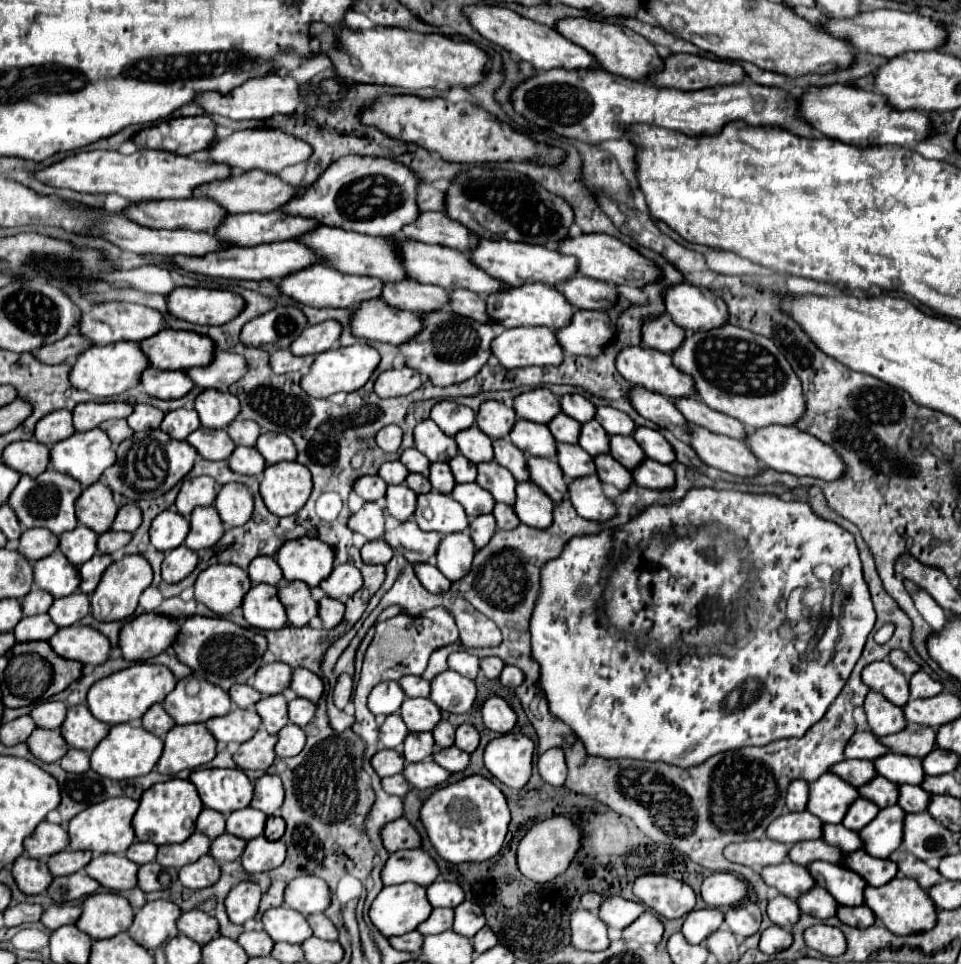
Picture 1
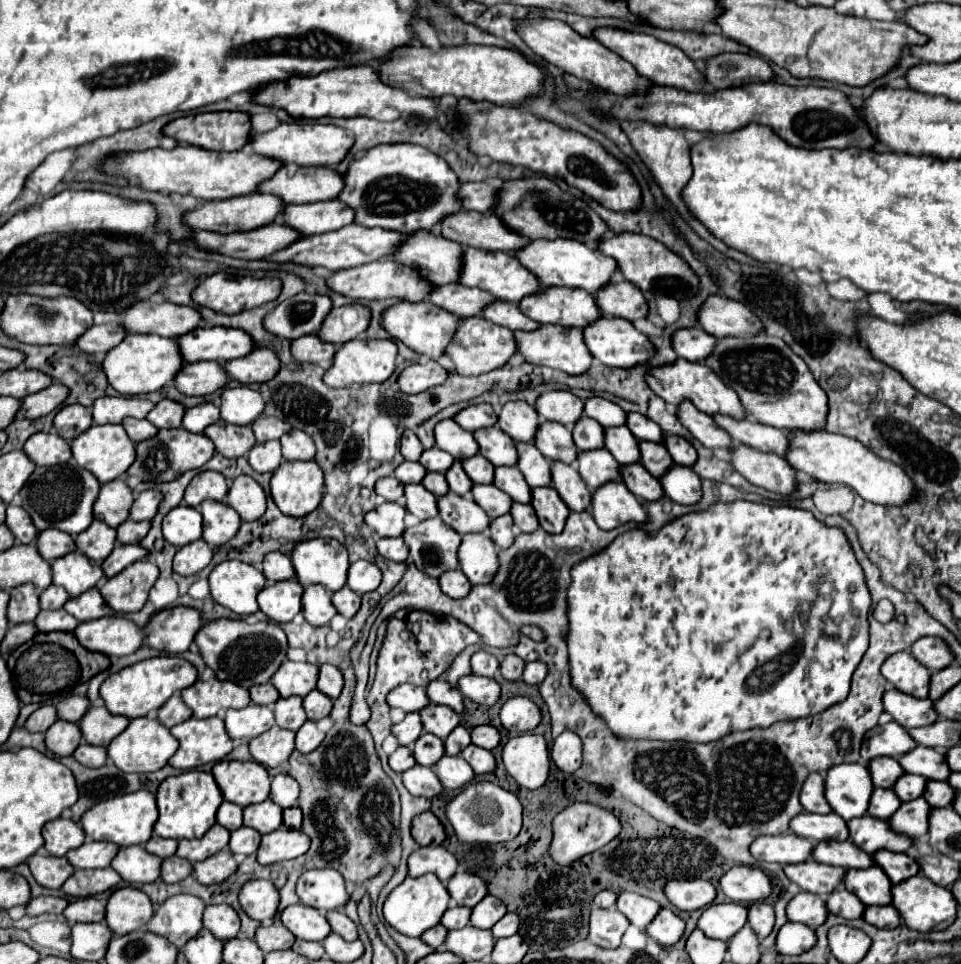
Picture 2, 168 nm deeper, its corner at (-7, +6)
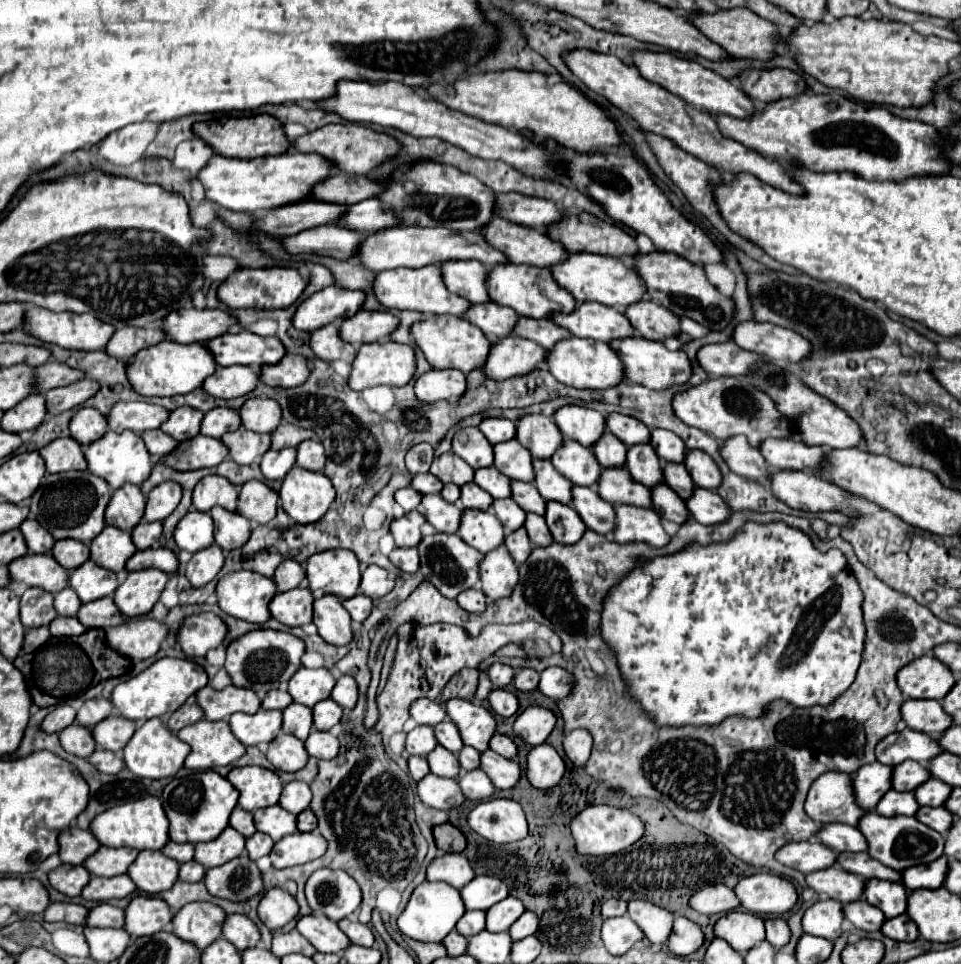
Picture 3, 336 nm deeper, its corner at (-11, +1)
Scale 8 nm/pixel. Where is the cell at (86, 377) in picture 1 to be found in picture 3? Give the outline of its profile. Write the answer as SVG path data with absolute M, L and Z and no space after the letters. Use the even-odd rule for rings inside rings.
M165 339L153 347L137 353L137 359L133 363L129 363L129 367L127 367L127 375L129 375L133 389L137 393L141 393L143 397L153 397L153 395L173 397L173 395L185 395L185 393L199 389L203 385L203 381L215 373L215 369L217 369L215 357L207 349L205 343L181 345L181 343Z

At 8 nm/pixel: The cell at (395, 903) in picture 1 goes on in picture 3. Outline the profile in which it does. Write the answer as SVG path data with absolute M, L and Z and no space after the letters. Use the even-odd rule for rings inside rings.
M423 881L419 887L415 887L405 911L397 919L397 925L399 925L401 933L405 933L411 939L425 941L425 943L439 943L445 939L445 935L449 931L455 929L455 923L459 921L459 917L463 913L465 913L465 905L455 887L451 887L447 883Z

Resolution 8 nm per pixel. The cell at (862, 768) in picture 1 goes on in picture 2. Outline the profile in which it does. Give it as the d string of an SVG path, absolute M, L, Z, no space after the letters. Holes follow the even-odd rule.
M873 758L869 764L869 774L875 788L891 788L893 780L903 774L903 768L895 758Z

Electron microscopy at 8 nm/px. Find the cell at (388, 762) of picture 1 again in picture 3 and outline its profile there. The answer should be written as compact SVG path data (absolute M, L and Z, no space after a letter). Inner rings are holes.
M411 757L409 759L409 773L415 781L421 781L429 773L429 765L425 757Z

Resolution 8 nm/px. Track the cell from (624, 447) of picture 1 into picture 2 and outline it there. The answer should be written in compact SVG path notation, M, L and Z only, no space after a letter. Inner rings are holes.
M641 440L639 442L639 454L641 454L641 464L657 478L661 476L661 472L665 472L665 468L669 468L673 464L669 452L665 450L663 444L657 442L647 442Z

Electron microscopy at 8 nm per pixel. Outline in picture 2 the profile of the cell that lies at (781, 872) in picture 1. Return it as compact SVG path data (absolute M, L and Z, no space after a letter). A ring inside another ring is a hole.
M805 860L799 864L787 864L783 866L783 872L791 882L795 882L801 890L817 894L817 896L827 896L841 884L841 876L845 874L845 868L837 866L827 866L827 864L817 864L815 860Z

